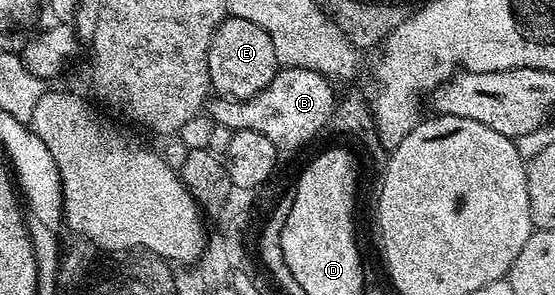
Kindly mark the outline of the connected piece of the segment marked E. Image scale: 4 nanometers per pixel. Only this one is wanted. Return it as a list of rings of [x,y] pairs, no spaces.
[[[234,16],[224,18],[209,48],[209,76],[216,95],[240,100],[251,98],[260,94],[280,69],[277,52],[273,52],[273,40],[269,40],[265,28]]]

